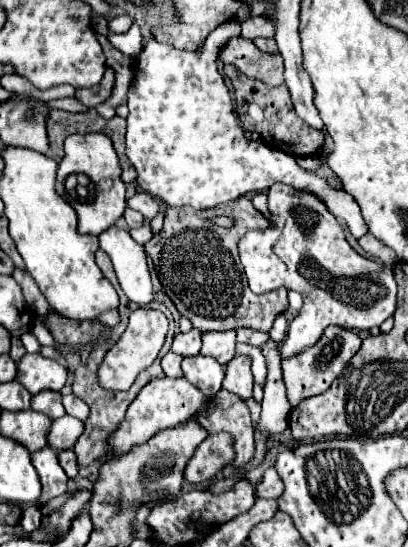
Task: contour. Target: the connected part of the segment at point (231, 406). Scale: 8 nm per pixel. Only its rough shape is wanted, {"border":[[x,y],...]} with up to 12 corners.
{"border":[[221,390],[195,416],[209,434],[235,436],[235,466],[253,458],[253,422],[239,396]]}

